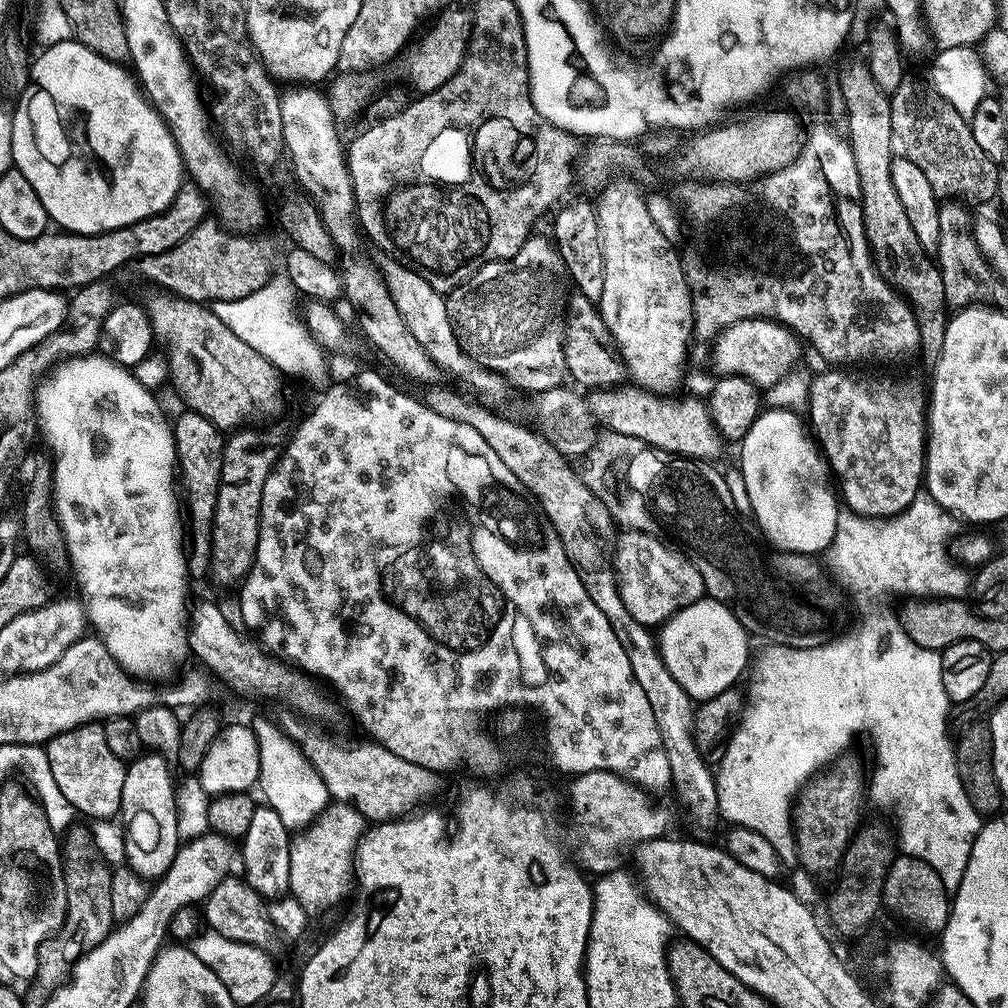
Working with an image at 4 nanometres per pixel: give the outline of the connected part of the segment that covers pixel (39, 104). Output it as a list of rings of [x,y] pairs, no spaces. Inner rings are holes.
[[[78,39],[58,42],[57,45],[45,47],[41,56],[31,61],[31,80],[23,95],[19,97],[16,112],[11,113],[12,118],[12,163],[18,171],[26,176],[26,180],[34,188],[42,206],[48,214],[48,219],[57,229],[65,233],[78,235],[98,235],[99,232],[116,230],[119,227],[130,226],[140,219],[150,218],[165,211],[179,194],[182,181],[186,176],[183,160],[172,131],[168,129],[168,122],[160,117],[160,113],[152,107],[147,95],[142,91],[141,85],[134,79],[133,73],[128,72],[117,61],[108,60],[99,56],[90,46],[86,46]]]

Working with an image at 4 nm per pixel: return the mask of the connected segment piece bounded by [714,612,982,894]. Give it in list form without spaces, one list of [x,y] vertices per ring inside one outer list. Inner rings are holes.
[[[868,612],[861,622],[860,628],[852,628],[849,632],[841,631],[835,638],[830,638],[824,644],[818,644],[813,648],[792,648],[788,644],[765,643],[764,649],[751,661],[752,673],[748,676],[748,692],[746,688],[746,699],[742,704],[742,711],[738,723],[733,727],[723,752],[718,757],[715,765],[714,775],[716,778],[716,789],[718,790],[718,806],[720,815],[731,825],[742,828],[758,830],[770,846],[774,846],[777,857],[788,864],[795,865],[798,857],[796,855],[796,837],[792,827],[792,809],[794,797],[799,793],[802,785],[806,784],[821,769],[833,761],[847,746],[852,734],[866,730],[872,734],[876,742],[876,777],[871,777],[870,784],[882,791],[888,792],[888,800],[896,806],[900,814],[900,832],[898,828],[898,844],[903,855],[913,856],[922,862],[926,862],[942,878],[949,894],[955,894],[962,882],[962,874],[966,874],[966,862],[970,862],[970,850],[977,834],[980,833],[982,817],[979,812],[970,806],[970,798],[966,798],[966,790],[960,781],[960,775],[956,769],[956,750],[953,737],[948,737],[948,707],[950,701],[946,694],[946,686],[942,686],[942,658],[940,652],[935,648],[923,648],[915,644],[908,633],[904,630],[901,617],[892,612]]]

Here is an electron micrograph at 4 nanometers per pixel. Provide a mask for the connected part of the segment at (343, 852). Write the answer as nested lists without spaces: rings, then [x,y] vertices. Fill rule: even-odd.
[[[332,802],[303,830],[292,836],[290,850],[290,896],[298,901],[308,918],[314,918],[332,902],[338,901],[348,890],[348,883],[354,880],[354,861],[360,838],[366,831],[366,819],[359,808],[351,802]]]

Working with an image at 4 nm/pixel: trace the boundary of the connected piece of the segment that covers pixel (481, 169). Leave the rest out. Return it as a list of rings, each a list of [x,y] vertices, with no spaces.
[[[484,112],[484,116],[480,116],[480,120],[472,120],[472,124],[468,124],[468,132],[464,132],[464,144],[468,144],[468,172],[472,172],[472,176],[476,176],[476,180],[488,188],[488,192],[510,194],[514,190],[524,190],[534,180],[538,162],[538,148],[526,140],[530,140],[530,136],[522,132],[516,122],[508,120],[508,112]]]

